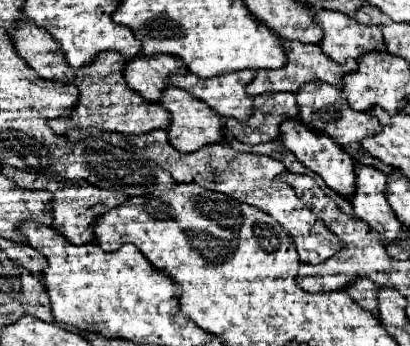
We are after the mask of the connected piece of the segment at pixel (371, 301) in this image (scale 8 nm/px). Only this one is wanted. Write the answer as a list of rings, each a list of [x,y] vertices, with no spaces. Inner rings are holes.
[[[360,278],[354,284],[350,284],[346,288],[346,292],[354,298],[354,302],[358,302],[358,306],[362,306],[368,312],[374,312],[378,316],[378,286],[372,280]]]

